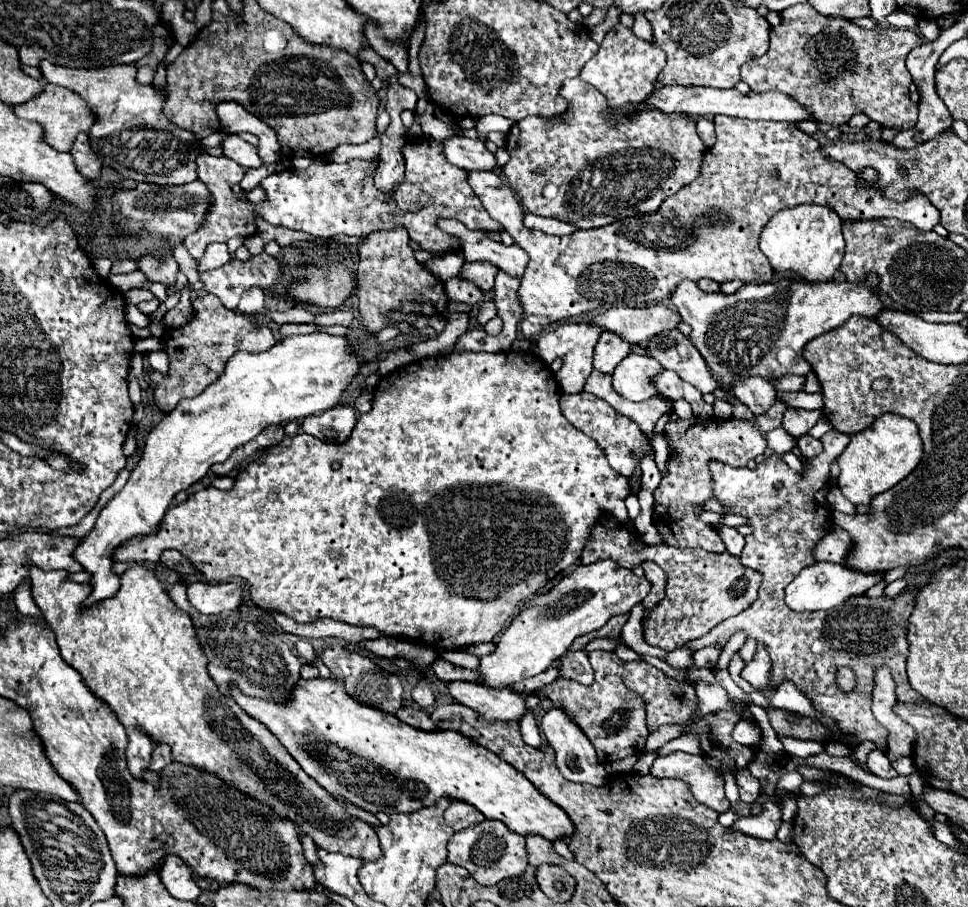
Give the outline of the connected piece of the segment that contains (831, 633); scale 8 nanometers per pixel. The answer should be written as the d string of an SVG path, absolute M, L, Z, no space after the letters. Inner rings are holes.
M831 429L821 437L821 443L823 443L823 451L819 455L815 455L811 459L801 457L803 473L797 473L791 467L787 467L787 463L783 459L779 459L779 455L769 455L767 459L763 459L757 465L757 469L749 469L749 467L735 469L735 467L727 467L725 463L711 461L711 473L715 479L715 491L713 491L715 499L721 501L721 505L725 507L727 513L747 517L749 525L755 529L753 535L747 537L747 547L745 547L745 553L741 553L741 563L745 567L759 571L763 575L763 581L759 587L759 597L749 609L741 611L737 617L725 619L705 637L687 643L687 647L697 651L701 647L707 647L707 643L719 643L719 639L729 641L729 637L733 633L745 631L747 637L753 637L767 645L769 655L773 659L771 671L773 671L775 687L779 687L783 683L783 679L791 679L799 687L799 691L803 691L803 695L813 701L817 711L833 717L839 723L841 731L847 735L847 745L857 745L863 739L871 739L877 745L877 749L887 751L887 729L881 727L881 723L873 717L873 711L871 711L873 675L875 675L877 667L881 667L881 665L889 667L893 681L897 683L897 699L901 703L913 703L913 701L921 703L923 701L923 697L911 689L911 685L907 681L907 673L905 673L905 659L909 655L909 641L907 641L909 615L915 607L915 595L919 593L919 587L907 587L895 599L887 599L887 597L871 599L867 595L855 595L855 597L849 597L841 607L835 607L833 613L797 613L797 611L789 609L783 601L785 587L799 575L799 571L805 569L807 565L817 563L817 559L813 557L813 549L819 543L819 539L823 539L831 529L831 507L827 503L829 465L847 447L849 435L839 433L837 429ZM841 665L855 669L855 673L859 677L859 685L851 693L843 693L835 687L835 669Z

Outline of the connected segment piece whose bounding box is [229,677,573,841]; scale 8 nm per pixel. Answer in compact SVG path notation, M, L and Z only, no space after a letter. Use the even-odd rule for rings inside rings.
M299 679L291 689L291 697L287 703L271 703L265 699L249 697L233 683L229 685L229 695L237 701L237 705L261 721L279 743L297 759L301 769L309 773L319 785L323 785L333 797L343 799L363 811L369 813L411 813L423 807L429 807L443 795L451 801L463 801L473 805L477 811L485 815L485 819L499 819L511 831L519 835L543 835L545 839L561 839L573 831L567 813L561 811L555 803L547 801L523 773L503 761L497 753L473 743L469 737L461 735L453 729L435 729L423 731L415 729L395 715L383 713L377 707L369 707L363 703L355 703L355 699L345 691L345 685L337 679Z

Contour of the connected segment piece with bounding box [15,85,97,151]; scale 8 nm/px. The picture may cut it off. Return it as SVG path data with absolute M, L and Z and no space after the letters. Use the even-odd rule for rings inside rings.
M45 85L45 91L41 95L29 99L23 105L17 105L15 115L41 123L45 129L45 141L57 151L71 151L77 133L89 131L91 125L97 121L97 115L91 111L85 99L81 99L75 91L59 87L59 85Z

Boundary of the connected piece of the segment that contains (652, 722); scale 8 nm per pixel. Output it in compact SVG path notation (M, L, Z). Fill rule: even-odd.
M645 661L625 663L623 681L627 683L629 689L637 691L637 695L641 695L645 699L647 727L651 731L655 731L659 725L667 725L667 723L687 723L697 707L697 695L695 695L695 689L691 687L691 683L679 683L675 679L669 679L663 675L663 671L655 669L653 665L649 665Z

